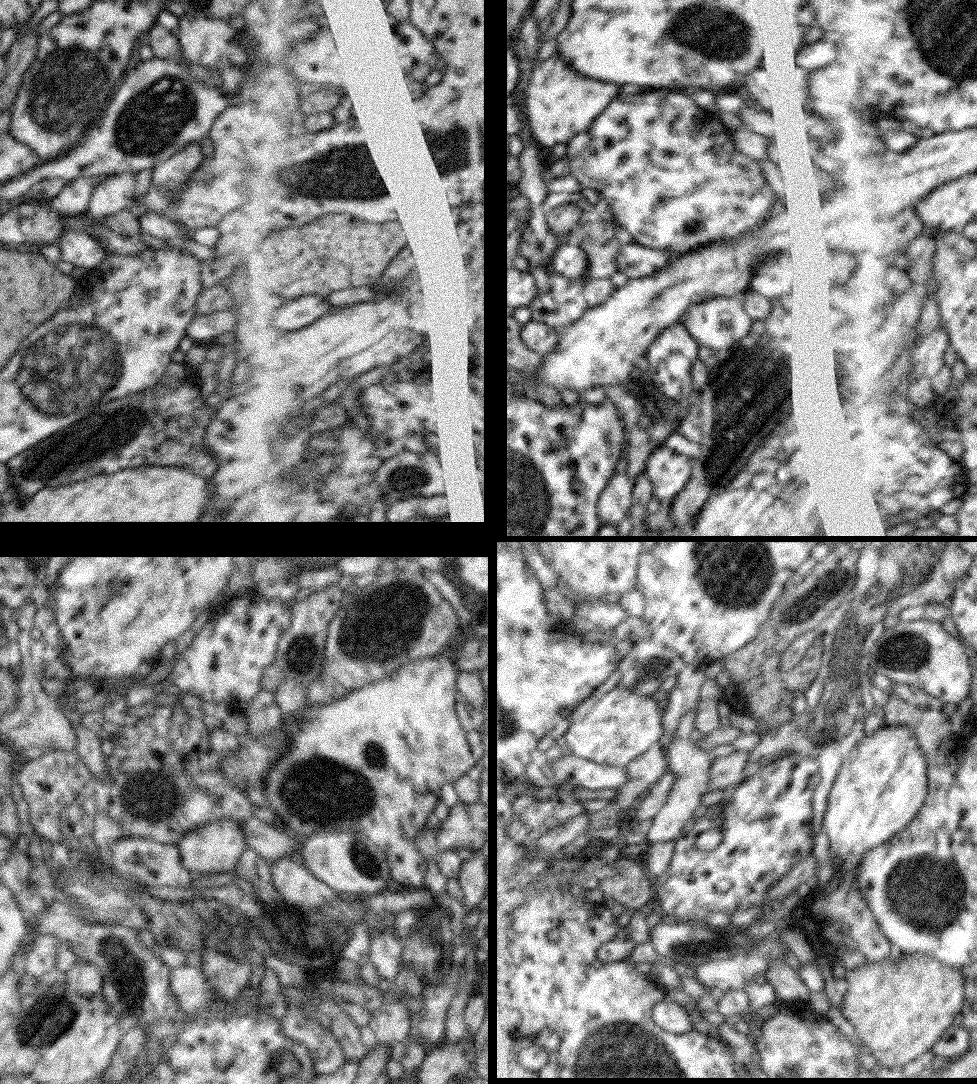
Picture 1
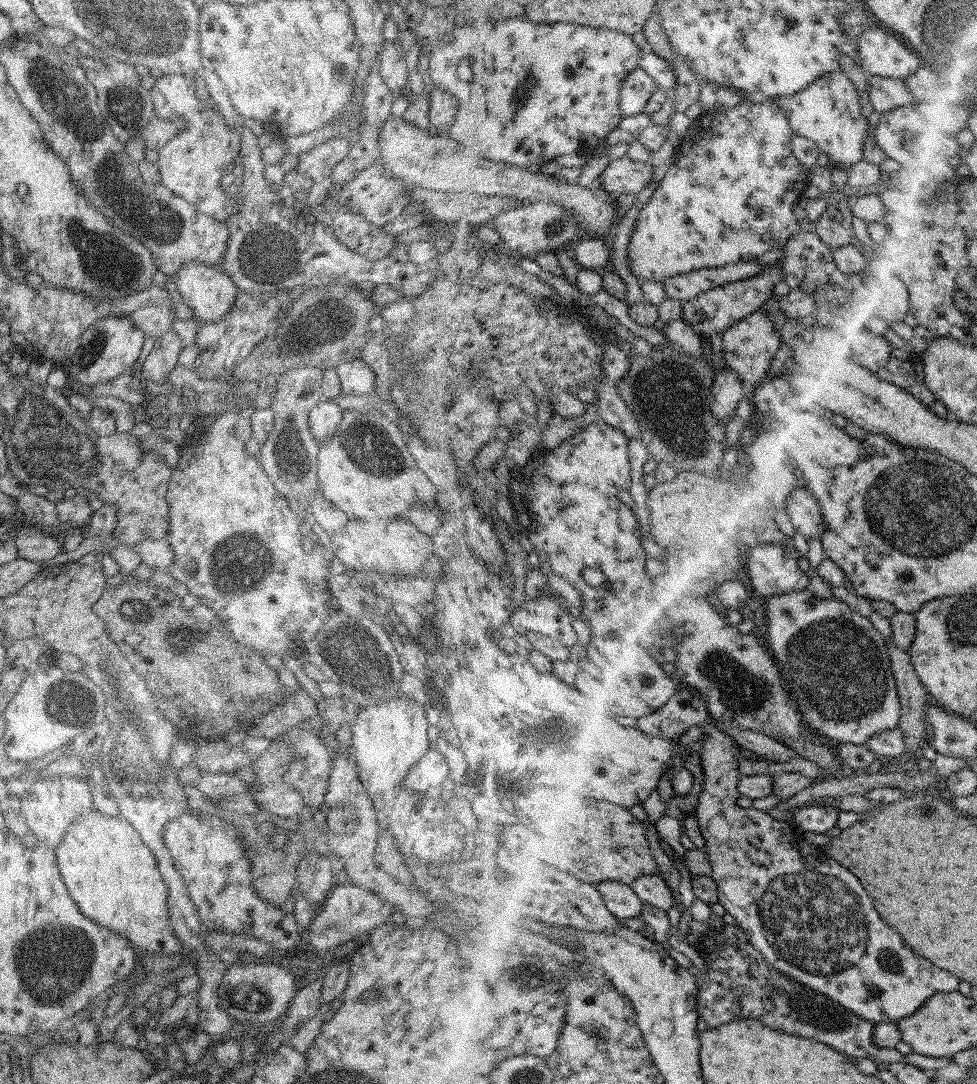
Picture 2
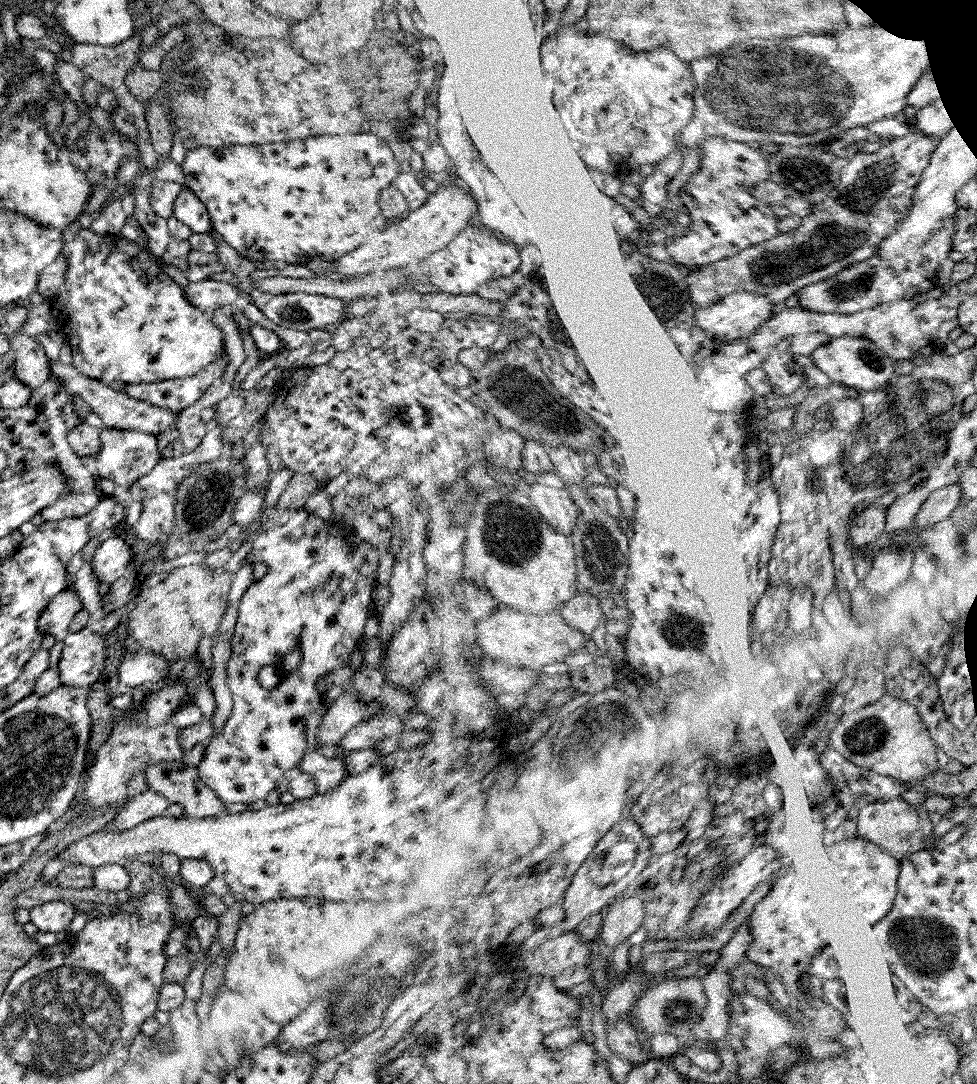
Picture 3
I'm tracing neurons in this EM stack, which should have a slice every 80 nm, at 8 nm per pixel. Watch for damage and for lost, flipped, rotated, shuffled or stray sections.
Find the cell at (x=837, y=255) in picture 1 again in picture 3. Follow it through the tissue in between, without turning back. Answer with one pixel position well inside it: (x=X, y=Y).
(x=122, y=317)

